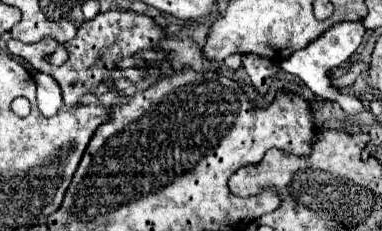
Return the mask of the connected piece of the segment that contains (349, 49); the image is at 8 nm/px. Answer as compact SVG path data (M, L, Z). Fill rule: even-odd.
M340 22L340 24L332 26L330 30L326 30L326 32L324 32L318 40L314 40L310 46L306 46L306 48L294 52L294 56L290 56L288 60L284 60L284 62L280 64L280 68L282 68L284 72L290 72L290 74L298 76L316 96L326 98L326 100L332 100L332 102L338 102L338 104L342 106L342 110L346 112L346 116L350 116L350 118L352 118L352 116L358 116L358 114L364 110L362 102L360 102L358 98L354 98L354 96L344 96L342 92L338 92L338 90L330 84L328 74L330 74L330 70L332 70L334 66L340 66L342 62L346 62L346 60L356 52L356 48L358 48L360 42L362 42L364 32L366 32L366 30L364 30L362 22Z

